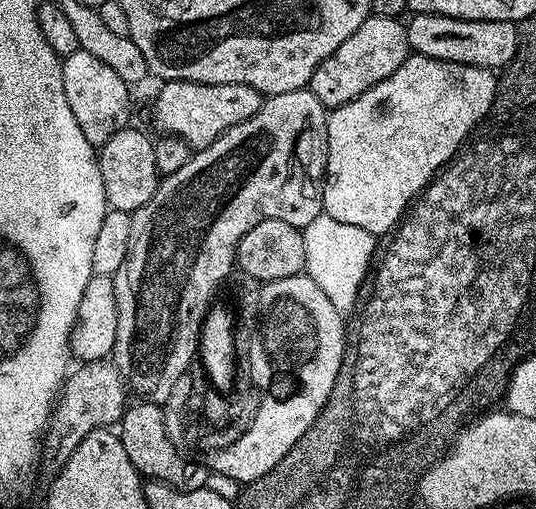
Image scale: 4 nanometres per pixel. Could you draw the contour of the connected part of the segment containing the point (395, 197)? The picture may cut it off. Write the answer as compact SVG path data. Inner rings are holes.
M410 54L384 81L380 81L372 89L368 89L360 97L348 101L343 107L335 107L329 112L326 124L328 125L328 153L326 154L326 177L322 184L322 210L327 215L336 217L336 221L344 221L344 225L356 225L376 237L389 236L399 226L400 220L405 216L408 208L414 200L426 190L431 179L437 176L458 154L459 147L470 138L470 132L482 122L482 118L488 113L492 101L496 97L499 76L489 67L477 67L476 65L460 65L452 61L436 61L432 57Z

